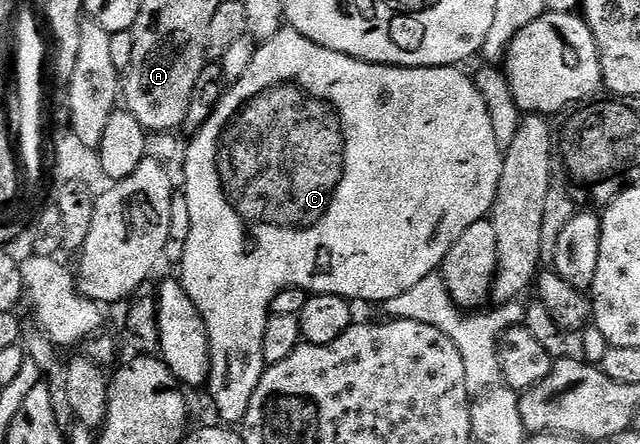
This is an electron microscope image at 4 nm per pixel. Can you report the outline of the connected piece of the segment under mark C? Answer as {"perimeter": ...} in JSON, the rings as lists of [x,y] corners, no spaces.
{"perimeter":[[[284,27],[276,35],[272,35],[272,39],[259,44],[256,55],[248,66],[248,71],[223,92],[220,103],[212,111],[208,123],[204,123],[204,127],[200,127],[200,131],[189,138],[190,146],[186,145],[184,149],[184,159],[186,155],[186,162],[182,165],[182,177],[186,180],[184,192],[188,201],[191,231],[188,233],[187,246],[184,247],[184,257],[180,264],[180,270],[182,270],[180,280],[184,291],[188,295],[188,299],[192,299],[196,311],[200,311],[200,315],[204,319],[204,327],[208,335],[208,347],[210,348],[208,390],[210,389],[210,397],[214,400],[214,409],[223,417],[219,417],[223,422],[240,423],[246,418],[248,403],[252,403],[252,391],[256,391],[256,383],[260,383],[262,372],[267,367],[266,360],[264,359],[264,327],[266,326],[267,319],[271,317],[270,304],[272,303],[272,299],[276,297],[280,290],[287,286],[302,288],[310,295],[316,293],[340,295],[351,303],[357,303],[357,301],[375,301],[375,303],[381,303],[388,299],[396,299],[396,295],[404,295],[404,291],[408,291],[408,287],[413,287],[416,283],[420,283],[420,279],[424,279],[424,275],[439,272],[442,268],[442,262],[445,261],[448,255],[448,251],[452,251],[456,239],[460,239],[460,235],[464,235],[464,231],[468,231],[468,227],[472,227],[472,223],[487,220],[491,216],[494,200],[496,199],[496,191],[500,187],[504,153],[499,147],[496,147],[495,132],[492,129],[492,116],[489,115],[489,109],[485,105],[484,96],[481,95],[474,85],[473,76],[469,72],[467,74],[461,73],[462,71],[458,67],[404,69],[396,65],[374,65],[370,61],[358,61],[355,57],[337,53],[328,47],[320,47],[316,43],[312,43],[312,39],[300,35],[300,31]]]}

